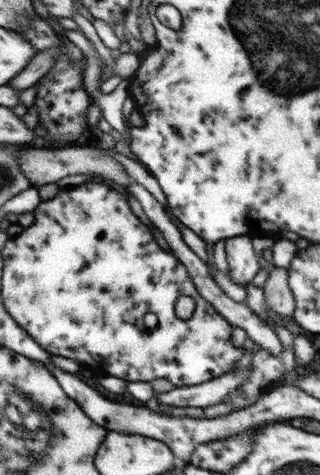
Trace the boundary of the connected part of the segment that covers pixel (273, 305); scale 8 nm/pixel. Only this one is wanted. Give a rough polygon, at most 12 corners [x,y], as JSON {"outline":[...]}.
{"outline":[[274,266],[263,285],[265,301],[282,317],[291,320],[295,297],[289,273]]}

